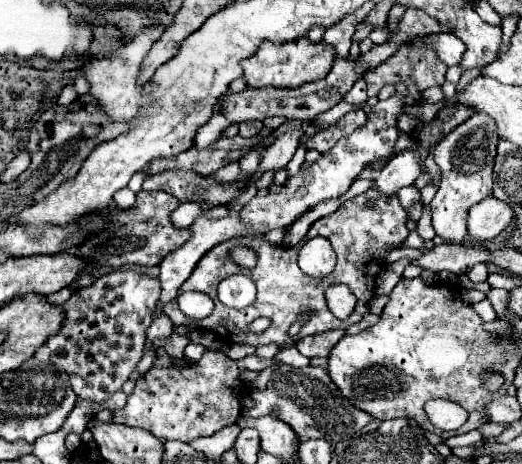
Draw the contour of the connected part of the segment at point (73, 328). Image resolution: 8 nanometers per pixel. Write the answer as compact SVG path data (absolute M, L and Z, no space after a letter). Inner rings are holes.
M118 270L100 276L92 286L76 290L62 306L62 328L46 344L50 348L50 362L70 376L78 398L106 402L122 390L144 354L146 328L152 322L152 310L158 298L158 278L134 270Z

